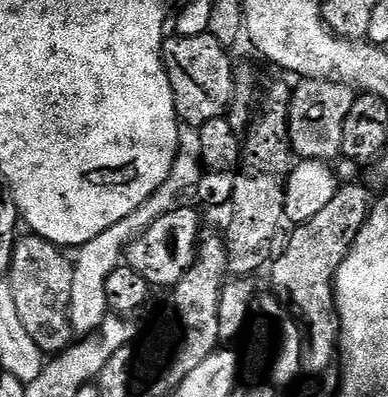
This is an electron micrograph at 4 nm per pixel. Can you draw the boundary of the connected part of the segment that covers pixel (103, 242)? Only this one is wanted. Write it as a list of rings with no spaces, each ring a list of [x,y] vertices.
[[[182,127],[177,145],[177,157],[171,166],[171,174],[163,182],[163,186],[139,210],[127,214],[123,222],[115,222],[103,234],[95,234],[91,242],[82,244],[75,252],[73,277],[71,278],[71,302],[69,303],[69,328],[77,334],[88,334],[96,331],[107,315],[107,294],[105,286],[111,270],[122,267],[125,248],[138,234],[145,232],[156,220],[163,218],[171,209],[178,207],[181,191],[196,186],[203,173],[200,154],[200,134],[194,127]]]

